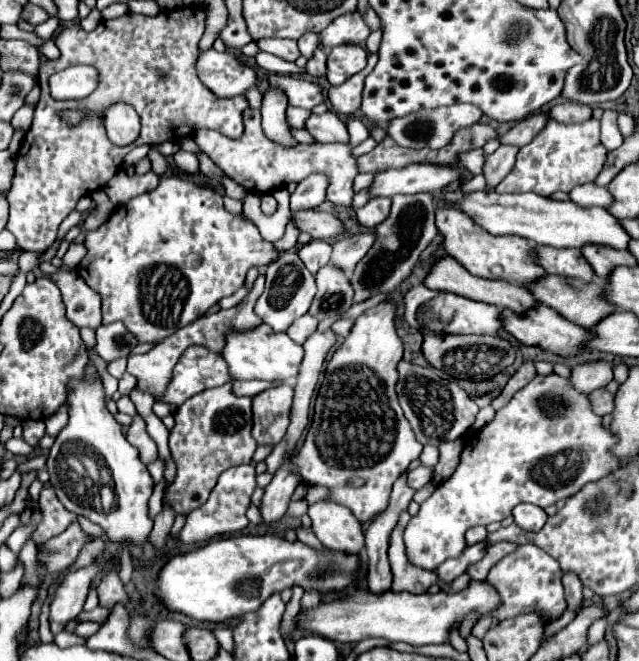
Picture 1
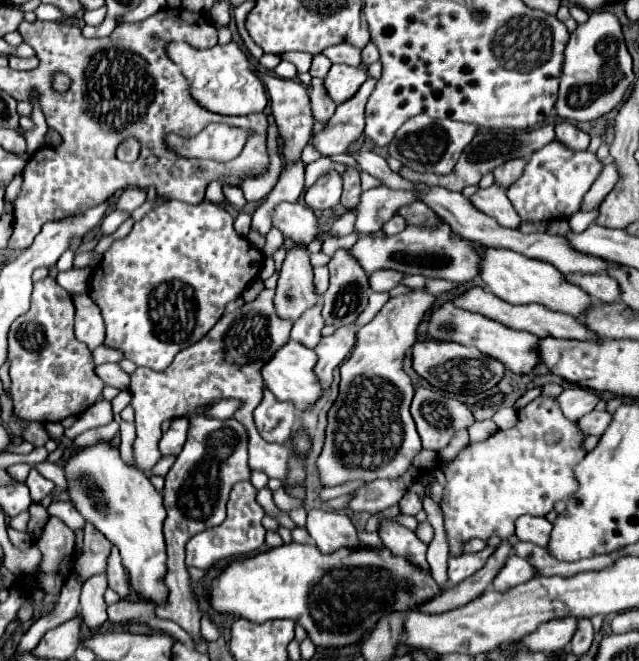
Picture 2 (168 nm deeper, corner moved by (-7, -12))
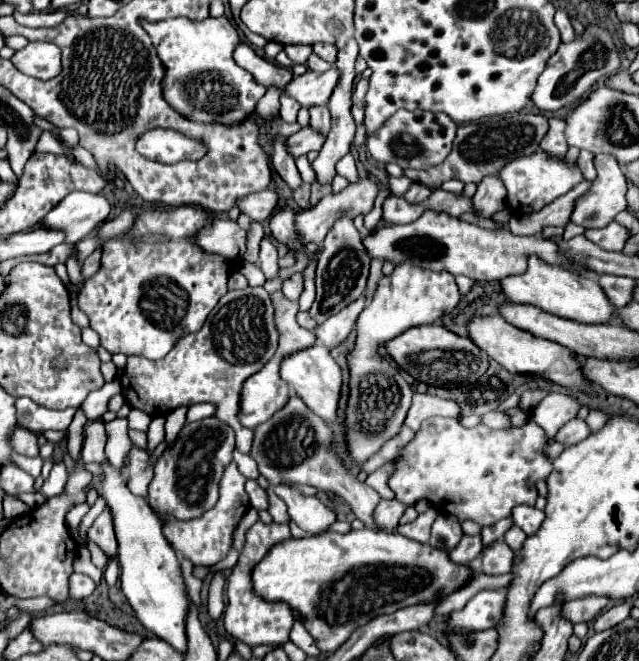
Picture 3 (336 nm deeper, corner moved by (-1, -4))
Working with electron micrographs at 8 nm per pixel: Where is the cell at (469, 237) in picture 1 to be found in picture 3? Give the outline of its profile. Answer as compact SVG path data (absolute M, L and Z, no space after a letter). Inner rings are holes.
M528 256L528 268L524 274L514 274L514 276L502 278L498 282L500 282L500 288L506 294L506 298L516 304L532 304L550 314L586 322L586 324L602 324L602 322L620 324L612 316L614 306L610 304L610 300L606 298L604 290L598 286L596 280L582 276L574 270L568 270L564 266L550 266L540 256Z

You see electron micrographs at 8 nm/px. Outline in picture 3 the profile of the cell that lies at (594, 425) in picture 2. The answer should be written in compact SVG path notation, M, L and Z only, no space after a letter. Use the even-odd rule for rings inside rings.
M574 418L574 420L566 422L566 424L558 430L558 434L554 436L554 440L556 440L556 442L564 442L566 446L572 446L572 444L582 442L586 436L590 436L590 428L588 428L586 420Z

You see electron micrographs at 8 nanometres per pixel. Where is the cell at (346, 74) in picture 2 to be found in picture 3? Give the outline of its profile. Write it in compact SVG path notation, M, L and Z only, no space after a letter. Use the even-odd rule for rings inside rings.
M330 68L326 72L306 70L302 76L294 76L294 80L286 86L286 94L296 98L302 106L326 104L340 80L338 68Z

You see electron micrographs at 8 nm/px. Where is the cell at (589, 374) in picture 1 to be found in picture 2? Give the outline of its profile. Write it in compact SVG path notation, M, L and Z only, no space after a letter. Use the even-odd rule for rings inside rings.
M580 386L568 388L556 398L562 414L572 422L578 422L584 414L592 412L594 406L598 404L598 400L600 398L592 390L586 390L586 388L580 388Z

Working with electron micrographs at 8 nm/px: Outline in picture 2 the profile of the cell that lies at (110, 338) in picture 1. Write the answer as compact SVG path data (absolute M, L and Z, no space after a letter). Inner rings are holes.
M100 346L100 348L96 348L94 352L94 364L106 364L106 362L120 362L124 356L120 356L120 352L116 352L116 350L110 350L110 348L106 348L106 346Z

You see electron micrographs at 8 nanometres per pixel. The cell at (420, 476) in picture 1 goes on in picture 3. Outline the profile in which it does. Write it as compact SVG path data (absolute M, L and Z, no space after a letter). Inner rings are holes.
M394 498L394 500L380 500L380 504L374 510L374 520L378 522L378 526L394 530L398 526L398 520L402 518L406 508L408 506L398 502L398 498Z

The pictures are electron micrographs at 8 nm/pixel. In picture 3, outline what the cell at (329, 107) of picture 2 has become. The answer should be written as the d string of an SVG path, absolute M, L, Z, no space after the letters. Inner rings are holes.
M314 106L310 110L310 126L314 130L320 130L322 134L328 134L330 130L330 112L326 106Z

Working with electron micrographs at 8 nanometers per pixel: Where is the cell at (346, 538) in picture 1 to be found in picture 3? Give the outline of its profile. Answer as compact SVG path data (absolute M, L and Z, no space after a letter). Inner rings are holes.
M278 484L274 492L286 502L290 518L312 536L324 534L336 522L336 512L316 496L302 496L296 488L284 484Z

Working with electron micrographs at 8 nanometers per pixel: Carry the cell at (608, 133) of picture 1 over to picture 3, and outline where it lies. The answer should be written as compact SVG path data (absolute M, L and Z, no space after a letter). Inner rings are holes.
M582 150L580 156L578 156L578 166L580 166L584 178L594 180L594 176L596 176L596 168L594 168L594 154L592 154L592 152Z

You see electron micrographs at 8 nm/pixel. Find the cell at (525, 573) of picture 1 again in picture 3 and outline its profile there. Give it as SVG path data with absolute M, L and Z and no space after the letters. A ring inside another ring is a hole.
M494 542L482 550L482 566L486 574L508 574L514 564L514 550L506 542Z

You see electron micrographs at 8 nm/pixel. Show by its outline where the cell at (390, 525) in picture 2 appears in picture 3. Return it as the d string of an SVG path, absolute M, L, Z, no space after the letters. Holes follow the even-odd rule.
M294 396L266 424L260 424L254 430L254 444L250 456L256 460L260 474L270 482L270 486L276 486L280 482L296 482L310 484L318 490L330 490L352 506L352 512L358 520L366 524L366 528L382 530L374 522L374 508L380 502L378 492L374 492L364 482L358 482L346 472L342 460L330 452L330 442L332 432L326 422L314 412L310 412L310 408L298 396Z

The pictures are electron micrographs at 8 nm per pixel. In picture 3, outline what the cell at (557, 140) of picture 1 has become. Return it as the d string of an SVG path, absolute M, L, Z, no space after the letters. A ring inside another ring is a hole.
M544 150L534 152L534 156L522 156L518 160L512 160L510 164L506 164L502 168L502 172L498 172L498 176L502 178L502 182L508 190L508 194L506 194L508 208L518 214L538 212L540 208L544 208L546 204L554 202L558 196L562 196L570 188L574 188L574 184L584 180L578 164L570 166L570 164L566 164L564 158L554 158L554 156L546 154Z

